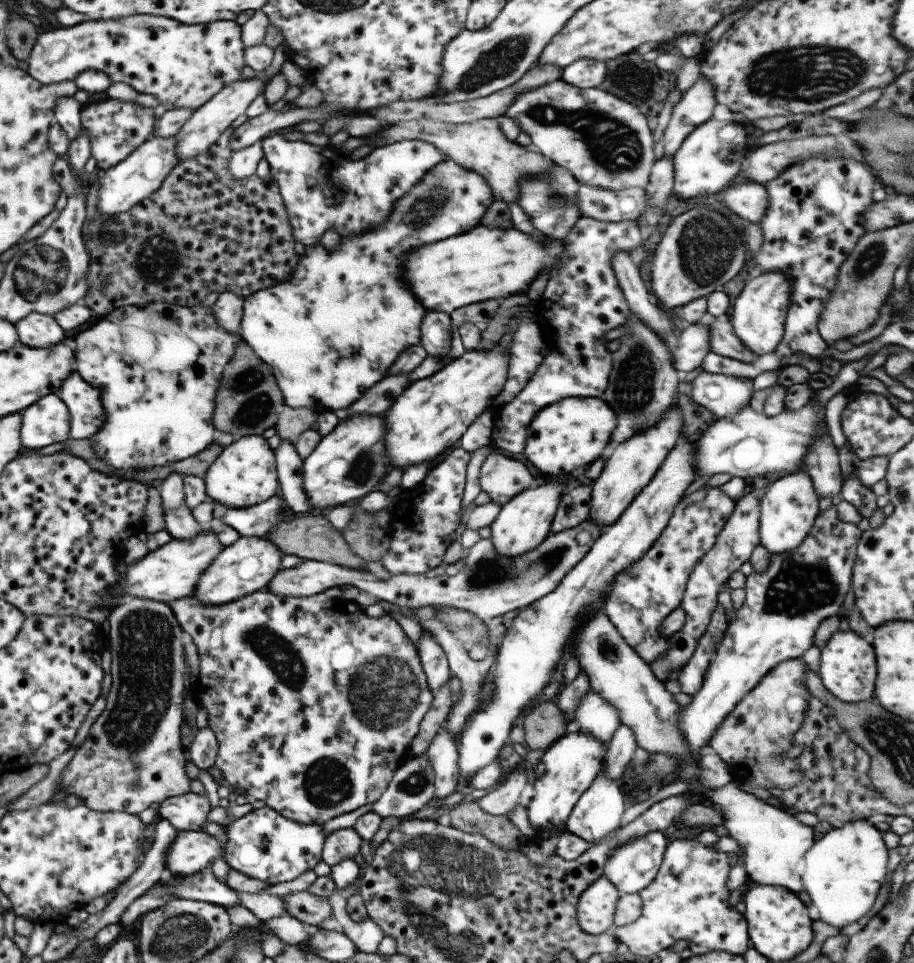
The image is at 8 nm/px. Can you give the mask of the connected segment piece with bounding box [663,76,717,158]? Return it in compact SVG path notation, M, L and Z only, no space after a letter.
M700 76L692 88L688 88L675 107L664 130L664 154L668 158L673 158L674 154L682 142L692 134L700 124L713 118L714 108L717 100L715 99L712 84Z

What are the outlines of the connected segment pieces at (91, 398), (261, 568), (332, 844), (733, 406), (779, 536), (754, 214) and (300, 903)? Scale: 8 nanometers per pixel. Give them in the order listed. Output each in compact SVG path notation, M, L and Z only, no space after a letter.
M78 371L64 378L57 395L70 412L70 437L92 438L104 426L104 406L98 390L90 386Z
M240 537L216 556L216 560L200 576L198 586L190 598L206 606L220 606L253 592L263 591L282 569L282 555L280 548L270 539Z
M352 827L332 832L325 838L321 860L330 867L342 860L359 858L362 838Z
M703 371L694 378L691 397L714 416L728 418L750 404L754 394L752 378L736 378Z
M805 469L796 470L794 474L788 474L773 482L760 501L760 544L771 555L796 550L796 546L800 546L800 542L814 526L820 512L819 502L820 498Z
M752 181L730 186L728 190L724 190L719 199L732 212L736 212L750 223L760 224L768 210L768 192L765 186Z
M301 891L283 898L287 914L303 922L311 930L322 928L324 922L332 917L332 907L326 897Z

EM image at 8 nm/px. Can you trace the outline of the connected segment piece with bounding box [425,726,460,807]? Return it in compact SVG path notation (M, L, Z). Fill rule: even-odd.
M442 726L425 752L435 772L435 796L442 807L442 800L458 791L460 786L458 753L452 734Z

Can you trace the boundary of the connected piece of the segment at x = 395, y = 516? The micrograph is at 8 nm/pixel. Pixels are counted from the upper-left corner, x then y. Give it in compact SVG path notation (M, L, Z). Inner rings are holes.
M454 446L439 458L427 472L425 478L414 489L401 489L398 500L390 505L390 524L387 533L390 535L390 547L380 561L390 575L415 574L424 575L428 570L445 563L447 549L456 540L456 529L461 525L460 508L465 491L466 468L472 453L460 446Z

